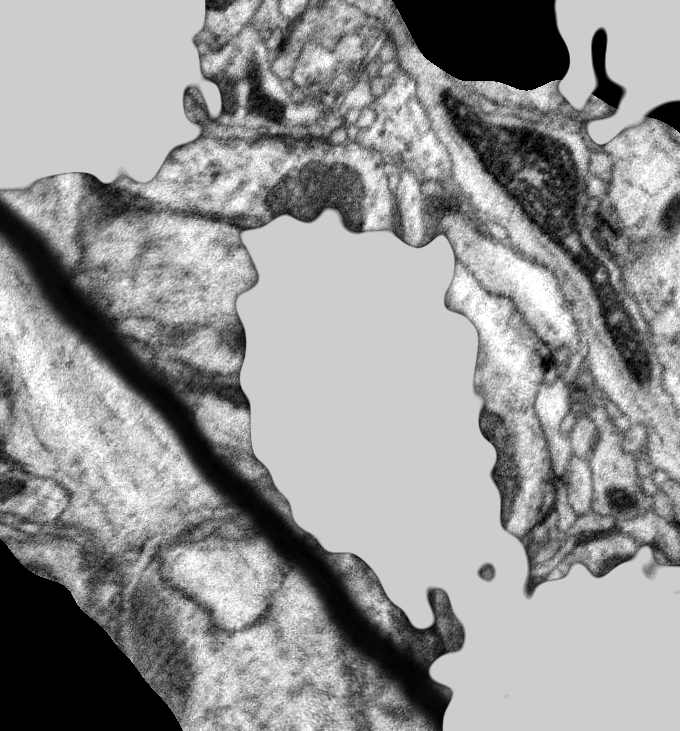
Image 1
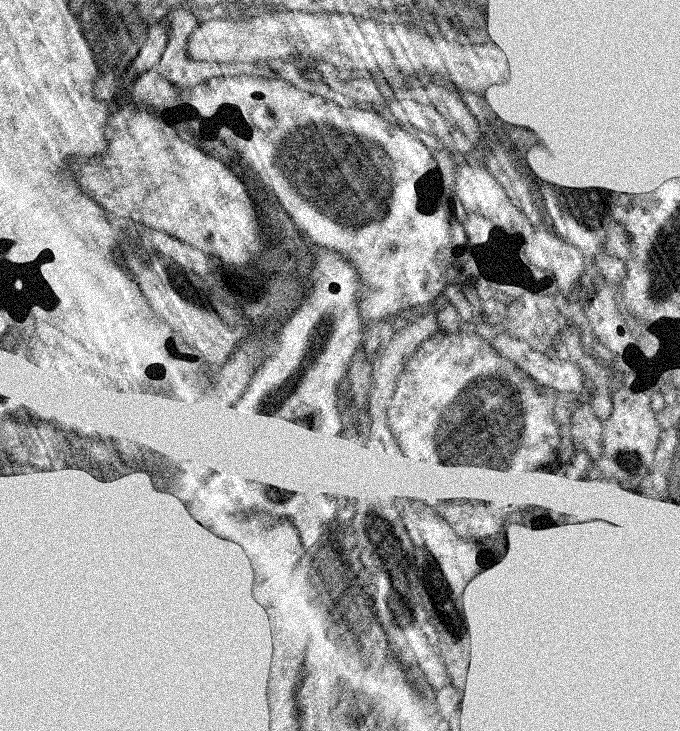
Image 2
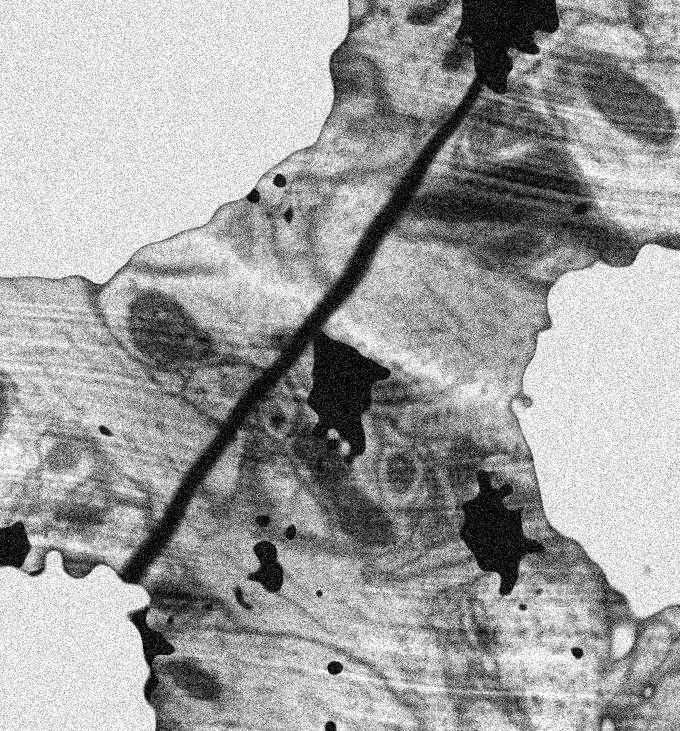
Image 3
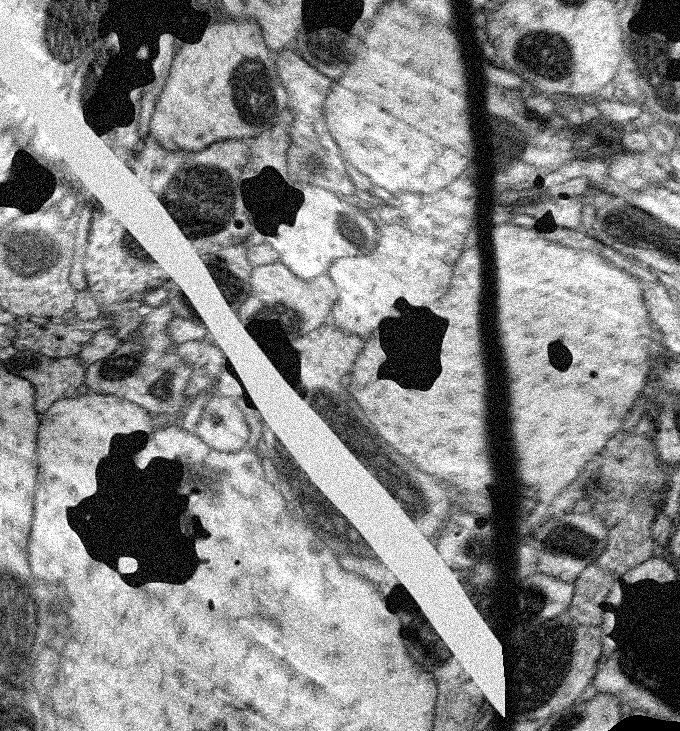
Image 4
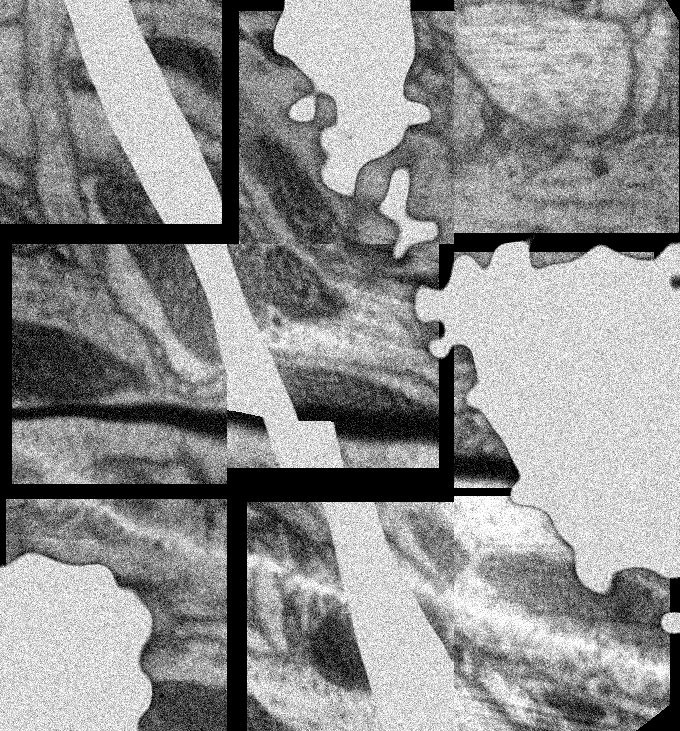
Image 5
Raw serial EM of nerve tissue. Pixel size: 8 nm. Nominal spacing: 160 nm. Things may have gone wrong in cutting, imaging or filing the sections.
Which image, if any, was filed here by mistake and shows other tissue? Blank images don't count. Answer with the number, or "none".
4

